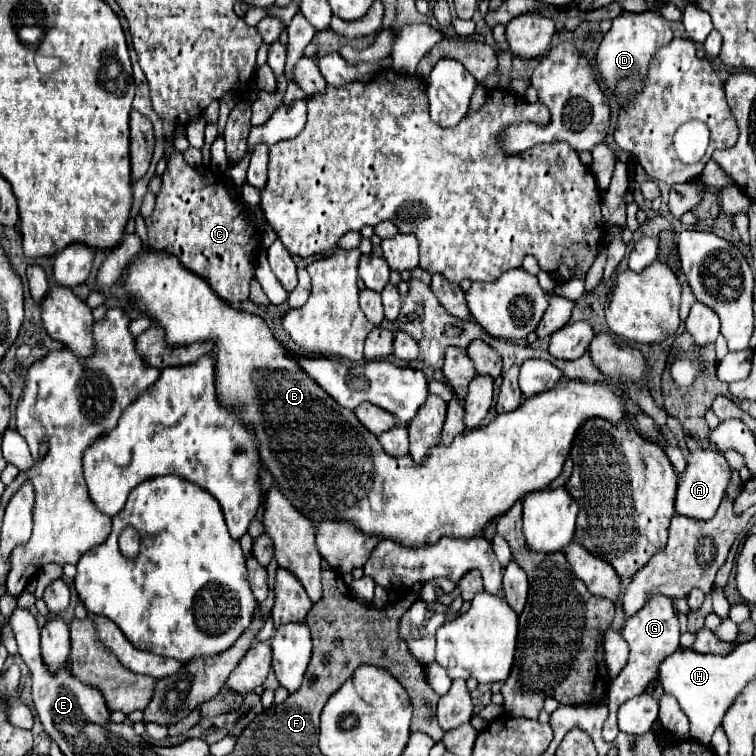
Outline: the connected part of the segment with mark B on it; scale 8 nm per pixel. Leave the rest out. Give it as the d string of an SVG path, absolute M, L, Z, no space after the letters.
M147 250L143 252L129 268L127 268L127 282L125 282L125 288L129 290L129 296L133 300L133 304L141 310L141 312L147 312L155 324L163 326L165 332L167 332L167 342L171 346L185 346L185 344L193 344L193 342L203 342L203 340L211 340L215 342L215 348L213 348L213 354L217 356L217 392L219 392L219 400L231 408L245 424L253 426L255 428L255 434L257 434L257 440L261 442L261 460L265 462L267 470L275 476L281 492L287 496L287 500L291 500L291 504L303 514L307 516L309 520L313 522L321 522L321 520L349 520L353 522L355 526L359 526L363 532L367 534L379 534L383 538L389 538L389 540L397 540L399 544L407 544L407 546L419 546L419 544L433 544L435 540L439 540L441 536L445 534L451 534L451 536L459 536L459 538L469 538L469 536L475 536L479 534L491 520L495 520L497 516L501 516L503 512L507 512L519 498L523 498L525 494L529 492L537 492L537 490L543 490L547 488L563 470L563 464L571 452L571 444L575 440L575 434L577 430L583 426L585 420L589 418L601 418L601 420L607 420L611 424L619 424L623 420L623 416L627 416L627 396L625 396L625 388L621 380L615 380L615 378L609 378L607 382L587 382L587 380L561 380L557 382L553 388L545 390L545 392L539 392L537 396L533 398L527 398L517 410L513 412L507 412L507 414L499 414L495 416L487 426L481 426L481 428L475 428L471 432L465 432L461 436L457 436L449 446L435 446L427 452L425 456L425 462L421 464L415 464L411 456L403 456L403 458L393 458L389 456L377 436L373 436L359 420L357 416L347 410L347 408L341 408L331 396L327 396L327 392L323 392L311 378L307 378L307 374L303 374L303 370L299 370L297 362L285 352L285 348L275 340L273 332L269 330L269 326L265 324L263 318L255 316L255 314L249 314L249 312L237 312L233 310L227 302L219 300L219 296L215 296L215 292L211 292L211 288L207 288L207 282L201 282L199 276L191 274L191 272L185 272L185 268L179 264L179 260L175 260L175 256L167 254L167 252L155 252L155 250Z

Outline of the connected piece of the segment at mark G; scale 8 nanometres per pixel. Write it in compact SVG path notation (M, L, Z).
M661 594L653 596L637 614L629 616L625 620L621 636L629 644L631 652L629 652L629 664L623 668L623 672L607 688L609 695L609 718L603 724L603 738L607 742L613 742L617 738L617 734L619 734L619 728L617 728L617 708L625 700L643 694L647 690L647 686L653 680L657 680L659 664L679 648L679 620L677 620L677 612L673 608L673 600L667 598L667 596L661 596Z

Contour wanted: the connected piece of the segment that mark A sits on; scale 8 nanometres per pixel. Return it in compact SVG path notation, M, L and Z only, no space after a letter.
M699 448L689 454L687 468L677 482L677 498L675 498L675 512L695 520L711 520L725 496L727 484L731 478L731 468L727 466L721 452L711 448Z

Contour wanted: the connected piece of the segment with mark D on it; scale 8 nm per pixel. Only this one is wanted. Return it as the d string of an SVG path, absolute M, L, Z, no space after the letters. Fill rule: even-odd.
M625 12L623 16L613 20L611 30L605 34L603 42L599 44L597 70L605 86L611 86L619 104L625 102L623 94L639 92L639 86L643 86L643 78L647 76L651 56L659 46L665 46L671 40L673 40L671 24L659 12L641 12L641 14Z

